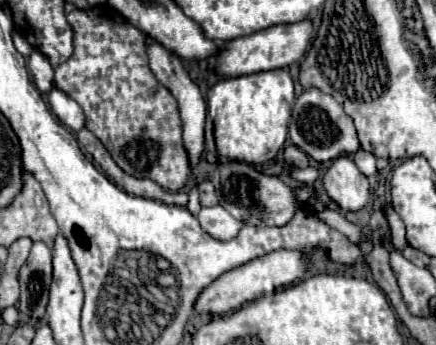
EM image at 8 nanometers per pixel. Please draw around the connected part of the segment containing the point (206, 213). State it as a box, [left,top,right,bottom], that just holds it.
[197,206,243,242]

